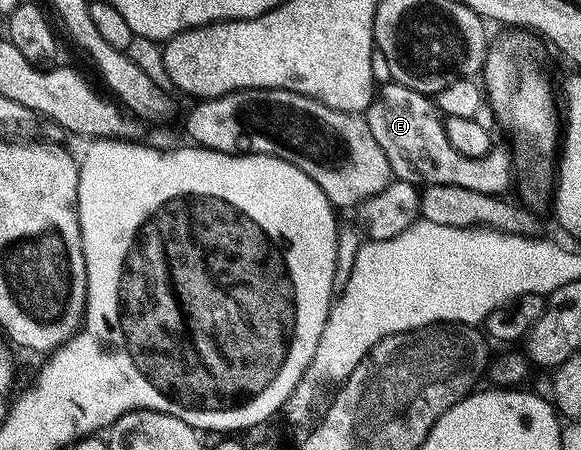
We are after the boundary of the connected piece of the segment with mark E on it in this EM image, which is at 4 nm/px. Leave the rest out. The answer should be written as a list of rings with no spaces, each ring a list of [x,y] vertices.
[[[388,84],[376,90],[364,118],[371,127],[371,135],[375,135],[379,147],[383,147],[383,155],[387,155],[396,180],[418,187],[442,185],[494,195],[508,194],[509,184],[515,181],[515,161],[506,150],[505,154],[501,147],[494,148],[488,157],[468,157],[455,151],[436,100],[411,91],[411,87]]]

